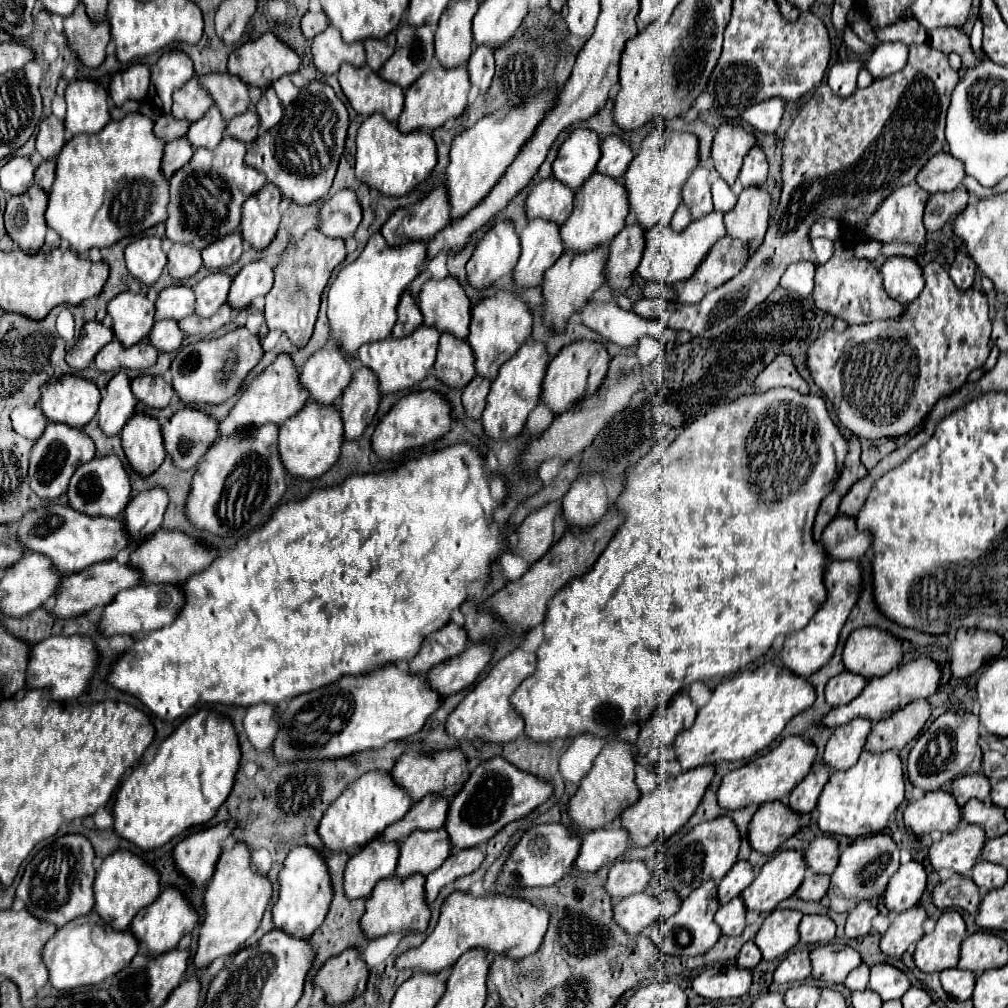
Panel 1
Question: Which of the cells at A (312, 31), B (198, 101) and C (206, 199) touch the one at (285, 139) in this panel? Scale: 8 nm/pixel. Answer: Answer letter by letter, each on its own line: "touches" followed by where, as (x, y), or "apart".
A: apart
B: apart
C: touches (252, 166)

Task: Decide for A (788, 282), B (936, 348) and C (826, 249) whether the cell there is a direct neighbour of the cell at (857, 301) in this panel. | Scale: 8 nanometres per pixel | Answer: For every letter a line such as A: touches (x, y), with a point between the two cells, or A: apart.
A: touches (814, 280)
B: touches (881, 319)
C: touches (831, 256)

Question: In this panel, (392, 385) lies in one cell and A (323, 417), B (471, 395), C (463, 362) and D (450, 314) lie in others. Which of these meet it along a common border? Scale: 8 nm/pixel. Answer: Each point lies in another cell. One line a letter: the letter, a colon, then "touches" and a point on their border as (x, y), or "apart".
A: apart
B: apart
C: touches (436, 352)
D: touches (432, 328)

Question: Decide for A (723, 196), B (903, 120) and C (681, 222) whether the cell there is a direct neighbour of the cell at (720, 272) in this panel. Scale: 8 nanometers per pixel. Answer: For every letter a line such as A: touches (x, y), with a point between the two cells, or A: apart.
A: apart
B: touches (739, 272)
C: apart

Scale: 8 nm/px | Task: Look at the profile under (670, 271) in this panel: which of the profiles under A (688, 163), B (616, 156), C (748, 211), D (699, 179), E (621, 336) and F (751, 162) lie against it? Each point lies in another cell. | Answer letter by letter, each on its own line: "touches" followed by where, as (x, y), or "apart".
A: touches (656, 224)
B: apart
C: touches (724, 224)
D: touches (704, 215)
E: apart
F: apart

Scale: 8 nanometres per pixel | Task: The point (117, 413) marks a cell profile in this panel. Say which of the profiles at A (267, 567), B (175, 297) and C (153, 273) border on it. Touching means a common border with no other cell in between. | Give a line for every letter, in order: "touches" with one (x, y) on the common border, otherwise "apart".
A: apart
B: apart
C: apart

